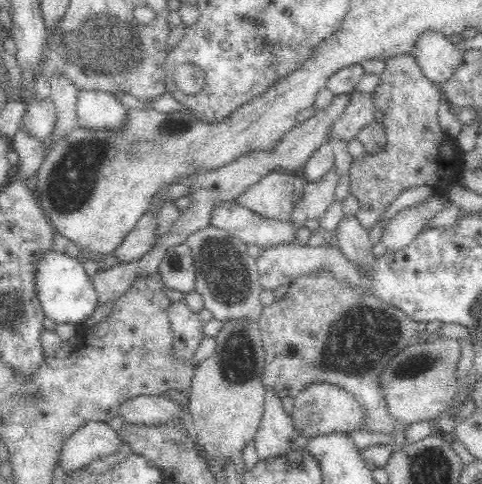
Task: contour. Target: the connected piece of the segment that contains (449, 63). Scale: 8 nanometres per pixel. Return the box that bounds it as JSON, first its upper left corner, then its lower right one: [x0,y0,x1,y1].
[412,29,465,87]

